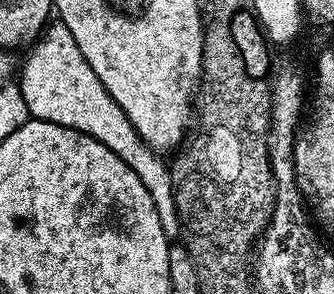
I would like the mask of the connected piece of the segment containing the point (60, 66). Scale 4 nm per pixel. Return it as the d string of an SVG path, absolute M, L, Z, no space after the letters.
M52 20L29 52L31 54L28 55L27 62L24 65L22 62L17 84L21 95L25 95L25 107L29 107L32 118L81 131L105 143L113 155L125 159L125 163L137 171L137 179L145 183L145 191L149 191L149 196L153 198L153 207L157 207L157 219L161 219L161 227L167 238L178 238L181 230L175 206L173 176L167 170L166 163L159 158L162 156L143 142L133 123L129 123L129 115L125 115L125 111L117 107L113 95L105 91L105 83L97 79L97 71L89 67L89 59L81 55L81 47L77 47L77 39L73 39L69 27L65 27L63 21Z

